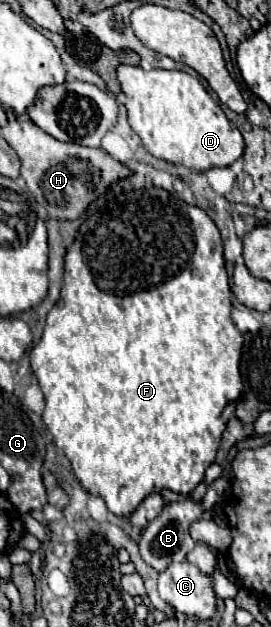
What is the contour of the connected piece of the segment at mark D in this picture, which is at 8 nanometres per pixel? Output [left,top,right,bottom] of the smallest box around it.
[117,64,245,172]

